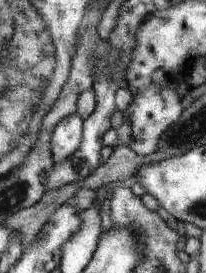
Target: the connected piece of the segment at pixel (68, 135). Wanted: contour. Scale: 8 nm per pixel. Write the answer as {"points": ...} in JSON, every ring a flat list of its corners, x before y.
{"points":[[77,113,64,118,51,135,51,151,54,164,62,163,78,151,83,139,84,119]]}

